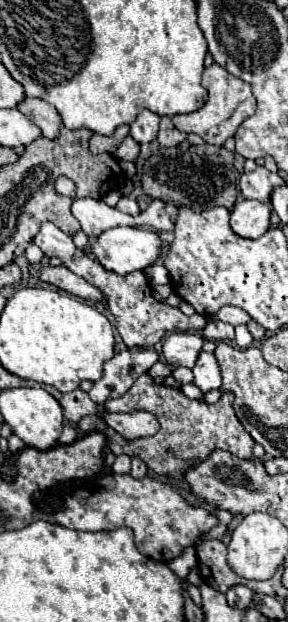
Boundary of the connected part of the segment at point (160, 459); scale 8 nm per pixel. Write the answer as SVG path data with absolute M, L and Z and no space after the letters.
M142 375L122 397L106 401L104 407L108 411L122 411L122 413L148 411L148 413L156 415L156 419L160 423L160 431L154 437L140 439L132 445L126 445L126 447L112 445L110 449L116 455L128 453L132 457L134 455L142 457L142 461L158 475L180 477L190 467L190 463L194 459L206 459L216 449L230 451L232 455L236 455L240 459L252 459L254 439L248 435L248 431L236 419L230 393L224 393L218 403L208 405L204 401L188 399L180 389L166 387L166 385L154 385L150 375Z

